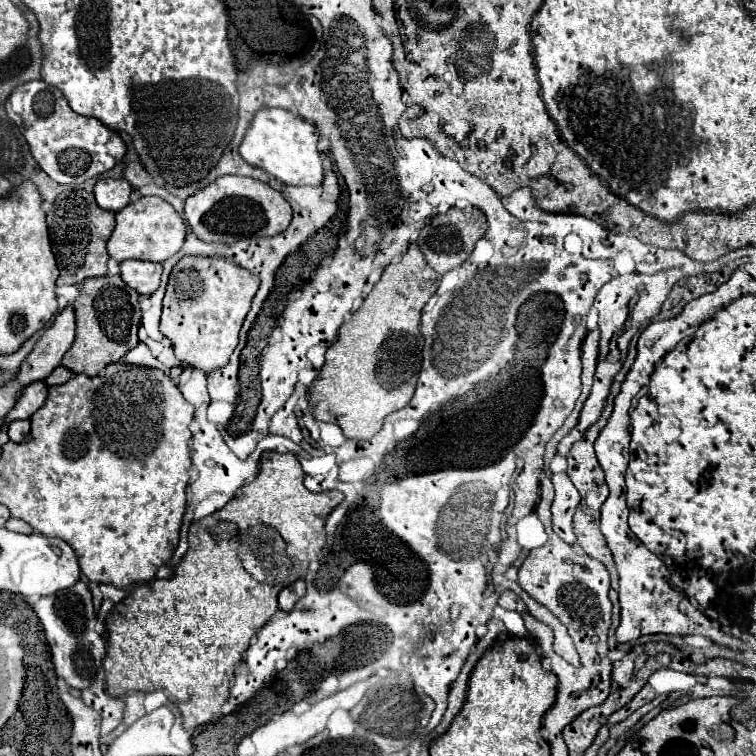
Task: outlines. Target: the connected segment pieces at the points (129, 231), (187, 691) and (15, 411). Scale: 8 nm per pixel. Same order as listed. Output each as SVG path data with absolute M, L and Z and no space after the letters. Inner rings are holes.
M141 197L139 201L129 203L117 213L117 225L107 241L107 251L109 257L113 257L115 261L141 259L141 261L163 263L181 249L183 239L185 239L183 217L167 201L159 197Z
M265 451L261 455L261 463L259 463L259 473L255 477L253 483L243 485L237 495L219 511L211 513L209 517L191 523L189 527L189 549L183 555L181 563L175 567L173 575L169 579L153 579L141 585L135 585L129 589L127 599L123 599L121 603L117 603L107 619L105 619L105 629L109 633L109 649L107 655L103 659L103 669L107 675L107 693L111 697L123 697L131 691L141 691L141 693L149 693L149 691L165 691L165 695L179 707L181 715L183 715L183 725L185 729L193 731L197 725L209 723L221 716L221 707L223 703L229 699L229 679L233 677L233 667L237 661L241 661L241 653L249 647L251 637L275 615L277 611L277 595L281 589L289 587L291 583L295 583L297 579L307 575L307 567L309 561L315 559L319 555L319 551L325 547L325 521L329 517L329 513L343 501L343 493L341 491L323 491L323 493L311 493L309 489L305 489L303 485L303 469L299 459L293 453L277 453L277 451Z
M35 381L31 385L27 385L25 391L21 393L21 397L17 399L15 407L7 415L5 423L21 419L21 415L33 415L45 403L45 397L47 397L47 385L43 381Z

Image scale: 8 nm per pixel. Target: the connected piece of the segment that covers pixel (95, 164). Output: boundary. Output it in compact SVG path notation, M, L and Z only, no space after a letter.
M29 81L15 87L5 103L5 109L9 119L27 139L33 159L53 181L61 185L79 185L109 171L125 157L125 143L115 131L101 127L101 123L93 117L75 113L65 95L43 81Z

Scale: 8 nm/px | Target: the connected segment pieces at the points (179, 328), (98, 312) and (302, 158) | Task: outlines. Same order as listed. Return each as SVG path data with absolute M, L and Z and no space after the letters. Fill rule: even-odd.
M183 257L169 275L169 283L163 297L161 333L171 341L175 357L205 375L225 367L233 349L241 325L251 309L251 301L259 289L259 279L223 257Z
M119 275L87 279L81 285L81 295L75 299L73 307L77 315L77 335L73 347L61 359L61 365L71 373L85 373L95 377L107 365L119 363L129 349L137 347L137 329L141 323L139 295L135 291L127 291Z
M261 109L245 133L239 145L239 153L247 163L265 169L271 177L285 185L319 187L323 183L323 163L317 151L315 125L303 121L301 117L295 117L291 111Z

